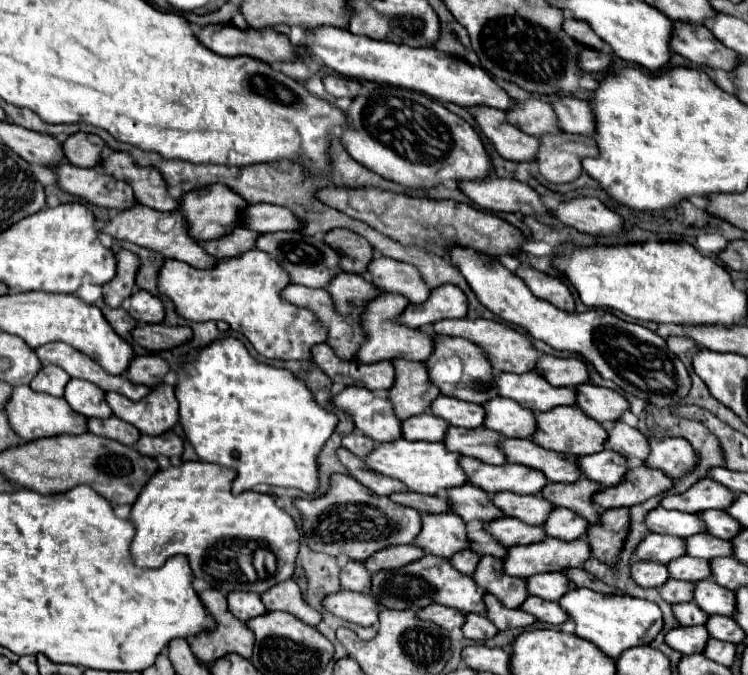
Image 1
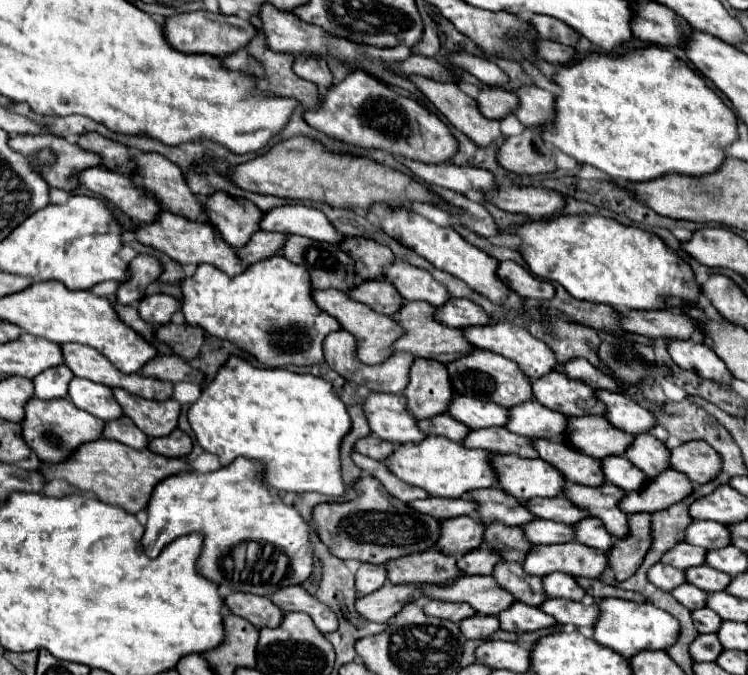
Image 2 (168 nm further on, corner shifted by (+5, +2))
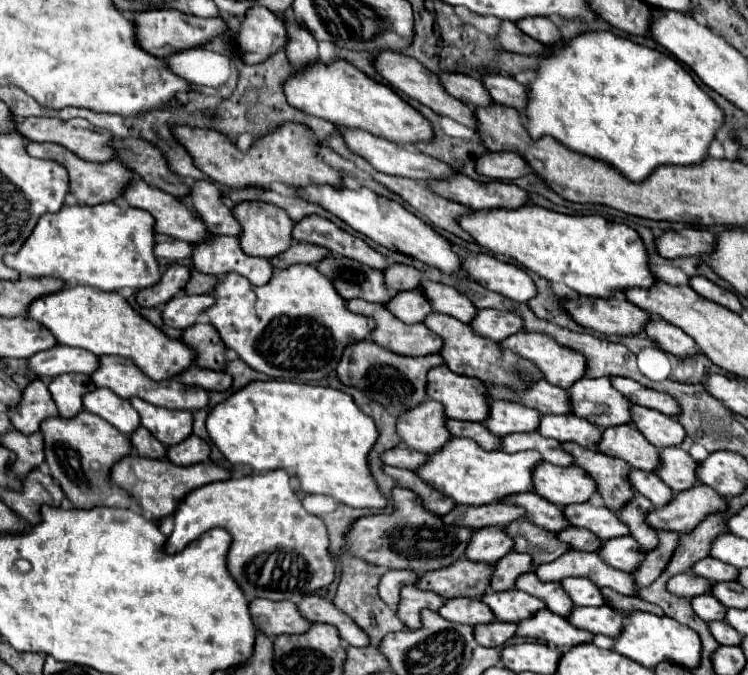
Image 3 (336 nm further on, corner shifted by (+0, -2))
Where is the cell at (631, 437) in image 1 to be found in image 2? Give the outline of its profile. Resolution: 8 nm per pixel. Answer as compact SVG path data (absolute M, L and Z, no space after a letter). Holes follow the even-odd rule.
M641 433L635 435L633 445L627 449L625 457L637 465L649 479L655 475L667 471L671 467L669 463L669 449L665 447L663 441L653 437L651 433Z

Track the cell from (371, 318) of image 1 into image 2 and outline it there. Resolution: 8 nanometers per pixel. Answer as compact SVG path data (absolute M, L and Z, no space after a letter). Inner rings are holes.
M407 301L401 311L395 315L395 321L401 323L407 333L397 339L395 343L395 351L407 351L407 353L413 353L415 357L425 357L425 359L435 359L443 365L455 361L455 359L461 359L463 355L467 355L471 349L475 349L463 335L461 329L451 329L443 323L439 323L435 319L435 307L425 303L425 301Z

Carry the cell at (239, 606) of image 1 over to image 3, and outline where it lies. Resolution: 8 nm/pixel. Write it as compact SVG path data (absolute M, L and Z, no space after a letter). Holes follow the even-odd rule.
M254 599L250 601L250 617L256 629L268 637L282 633L304 633L310 627L292 601L274 603L268 599Z

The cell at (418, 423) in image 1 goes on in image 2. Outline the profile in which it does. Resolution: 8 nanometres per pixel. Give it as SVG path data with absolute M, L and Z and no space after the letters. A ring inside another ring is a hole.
M445 413L419 421L419 427L427 435L443 435L451 441L463 441L467 437L467 431L471 431L471 429L467 429L465 423L459 423L457 419L453 419L451 415L445 415Z

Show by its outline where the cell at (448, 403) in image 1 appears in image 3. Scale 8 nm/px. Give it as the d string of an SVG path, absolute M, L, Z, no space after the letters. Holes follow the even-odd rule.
M488 401L488 417L482 421L490 433L504 437L520 431L536 431L540 413L508 401Z

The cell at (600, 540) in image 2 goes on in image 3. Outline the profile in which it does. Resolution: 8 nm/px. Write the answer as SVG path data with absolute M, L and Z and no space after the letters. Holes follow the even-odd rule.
M630 535L604 541L598 553L608 565L612 565L620 571L628 571L628 573L632 573L636 563L640 563L640 559L644 559L644 551L640 551L638 543Z

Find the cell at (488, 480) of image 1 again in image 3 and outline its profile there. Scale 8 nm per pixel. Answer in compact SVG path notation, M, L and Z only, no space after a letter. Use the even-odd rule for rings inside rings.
M546 461L538 463L532 471L534 491L558 507L584 503L596 491L594 479L580 467L556 467Z

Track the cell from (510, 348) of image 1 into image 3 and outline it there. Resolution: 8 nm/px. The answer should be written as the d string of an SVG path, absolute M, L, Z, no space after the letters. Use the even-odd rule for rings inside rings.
M518 331L498 343L500 349L510 349L520 357L532 361L544 375L544 379L556 387L568 389L576 379L584 375L584 359L576 351L560 347L552 337L540 333Z

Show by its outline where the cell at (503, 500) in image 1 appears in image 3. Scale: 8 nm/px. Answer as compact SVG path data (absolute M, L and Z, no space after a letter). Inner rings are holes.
M578 503L578 505L566 505L562 509L562 515L568 523L574 527L584 527L592 531L602 541L628 535L628 527L618 519L618 515L608 507L594 507L592 503Z

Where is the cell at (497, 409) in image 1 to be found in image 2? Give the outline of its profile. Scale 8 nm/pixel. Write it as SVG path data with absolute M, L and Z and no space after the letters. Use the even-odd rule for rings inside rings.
M527 401L509 409L511 419L507 429L531 437L531 439L563 439L567 429L567 417L559 411L543 407L539 401Z

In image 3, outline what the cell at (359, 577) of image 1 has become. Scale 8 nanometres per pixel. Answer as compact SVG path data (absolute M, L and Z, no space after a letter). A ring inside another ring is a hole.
M386 571L378 583L378 595L388 607L396 607L400 597L400 587L412 585L416 583L416 579L418 573L414 571Z

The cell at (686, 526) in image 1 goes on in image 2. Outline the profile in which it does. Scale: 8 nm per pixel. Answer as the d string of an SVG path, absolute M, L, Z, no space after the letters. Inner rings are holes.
M695 519L695 521L687 527L687 537L685 537L685 541L709 551L709 549L719 549L719 547L731 545L731 533L729 533L727 527L723 527L721 523Z

